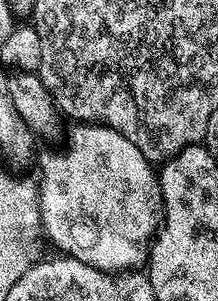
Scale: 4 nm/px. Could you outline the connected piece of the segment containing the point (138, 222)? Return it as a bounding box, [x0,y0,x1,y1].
[38,125,160,273]

